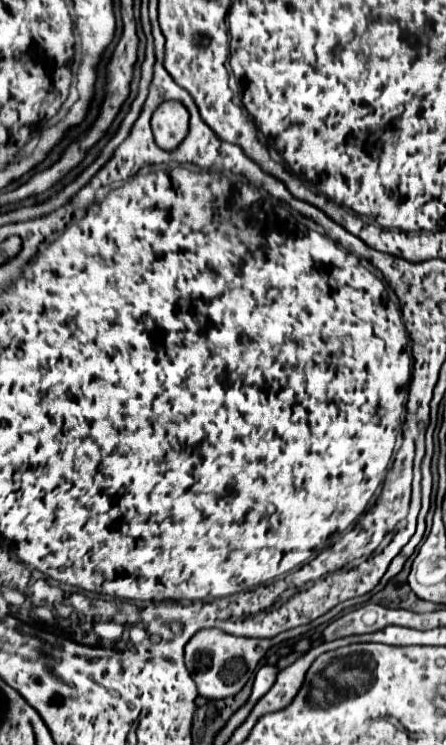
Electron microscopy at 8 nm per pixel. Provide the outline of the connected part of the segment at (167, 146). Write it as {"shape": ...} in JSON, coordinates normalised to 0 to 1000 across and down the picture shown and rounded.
{"shape":[[[363,138],[341,157],[341,176],[354,197],[368,203],[390,203],[422,181],[422,160],[422,146],[408,138]]]}

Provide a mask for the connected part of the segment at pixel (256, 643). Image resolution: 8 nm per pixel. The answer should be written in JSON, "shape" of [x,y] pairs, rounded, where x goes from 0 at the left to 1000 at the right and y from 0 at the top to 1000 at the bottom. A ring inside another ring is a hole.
{"shape":[[[453,844],[444,847],[422,863],[417,863],[417,898],[430,906],[435,917],[444,919],[444,930],[466,938],[502,938],[516,933],[529,933],[565,909],[578,887],[592,882],[592,877],[614,868],[619,863],[637,863],[650,858],[668,858],[691,844],[659,844],[628,850],[614,858],[556,858],[556,855],[529,855],[516,850],[502,850],[498,844]]]}

